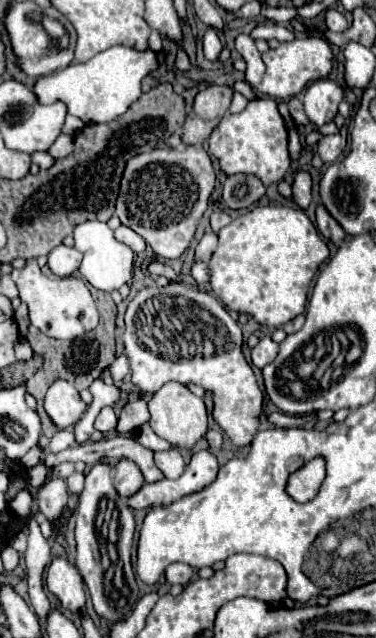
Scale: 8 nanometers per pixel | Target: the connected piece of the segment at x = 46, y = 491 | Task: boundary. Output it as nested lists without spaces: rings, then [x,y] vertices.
[[[49,476],[47,482],[37,492],[37,504],[39,504],[39,510],[49,520],[55,520],[61,514],[63,506],[67,504],[67,484],[65,484],[65,480],[59,478],[59,476]]]

